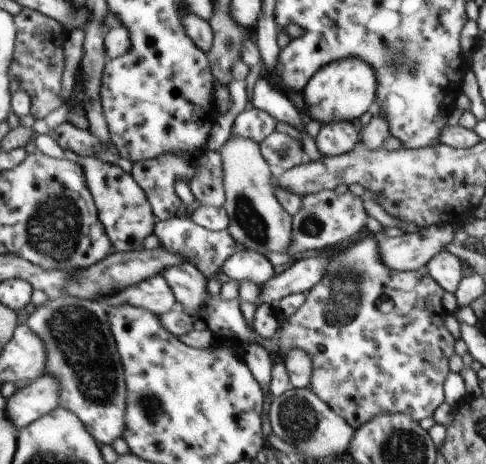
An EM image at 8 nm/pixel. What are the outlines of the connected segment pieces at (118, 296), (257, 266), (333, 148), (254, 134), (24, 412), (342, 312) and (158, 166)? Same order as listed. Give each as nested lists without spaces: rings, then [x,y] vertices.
[[[163,275],[152,276],[140,284],[114,292],[112,296],[102,296],[99,302],[107,309],[130,304],[130,306],[144,308],[156,315],[170,312],[178,305],[175,293],[172,292],[171,285],[164,280]]]
[[[237,249],[220,266],[220,272],[223,272],[225,276],[252,281],[257,286],[266,284],[277,270],[263,254],[250,249]]]
[[[338,121],[321,124],[315,138],[316,148],[323,157],[346,154],[361,141],[359,129],[352,122]]]
[[[256,107],[248,108],[236,116],[231,134],[232,136],[244,136],[259,143],[276,131],[276,123],[276,118],[272,118],[268,112]]]
[[[45,373],[34,383],[17,389],[8,398],[8,418],[19,431],[52,412],[59,404],[60,384],[54,376]]]
[[[366,236],[364,239],[345,244],[343,247],[329,251],[327,253],[329,263],[328,266],[326,266],[326,272],[322,276],[322,280],[317,282],[316,286],[308,290],[304,304],[302,304],[292,316],[280,321],[279,330],[269,340],[264,340],[253,326],[247,324],[244,316],[242,316],[240,312],[240,302],[238,298],[222,300],[220,296],[211,296],[208,302],[204,304],[204,310],[200,310],[200,312],[202,312],[202,318],[204,318],[207,328],[213,332],[216,338],[222,336],[222,338],[228,338],[228,340],[240,340],[240,342],[245,345],[258,344],[258,346],[262,346],[268,354],[271,354],[274,359],[286,360],[288,352],[294,350],[294,348],[305,350],[306,354],[312,358],[312,368],[314,368],[310,378],[309,389],[312,390],[322,402],[326,402],[334,412],[339,413],[353,429],[360,428],[362,424],[370,422],[370,420],[372,420],[374,416],[378,416],[378,414],[408,414],[414,422],[420,422],[420,420],[424,418],[433,416],[434,410],[436,410],[442,402],[445,402],[444,382],[450,372],[448,360],[450,360],[450,356],[455,354],[454,344],[457,340],[454,339],[454,336],[446,329],[444,324],[444,319],[448,314],[443,305],[443,296],[446,292],[436,280],[432,278],[432,275],[428,272],[427,265],[424,265],[414,272],[390,270],[390,268],[380,260],[378,243],[379,238]]]
[[[204,150],[182,152],[182,154],[164,154],[159,158],[146,159],[133,163],[131,175],[143,187],[148,200],[151,202],[158,221],[174,218],[182,212],[184,205],[174,191],[177,179],[183,179],[189,184],[192,176],[196,174],[196,161],[202,156]]]

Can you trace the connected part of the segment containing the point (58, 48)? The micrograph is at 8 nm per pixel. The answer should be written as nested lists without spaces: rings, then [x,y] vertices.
[[[22,8],[15,16],[16,36],[8,76],[17,79],[20,89],[31,98],[30,115],[44,118],[64,104],[62,100],[62,70],[64,70],[64,28],[62,23],[41,12]]]

